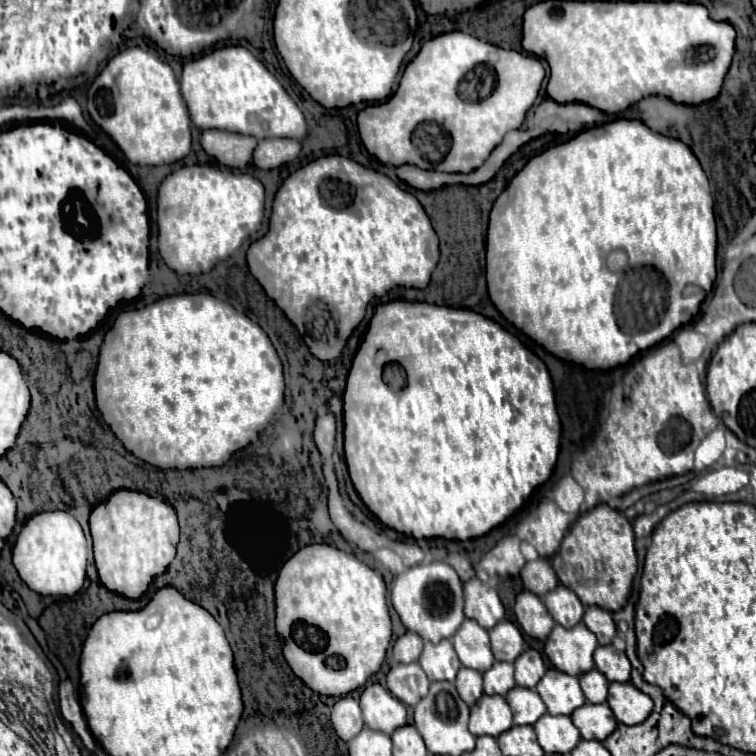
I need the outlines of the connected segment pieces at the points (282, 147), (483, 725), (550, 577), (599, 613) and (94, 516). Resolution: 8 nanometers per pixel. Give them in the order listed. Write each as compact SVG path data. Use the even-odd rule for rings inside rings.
M264 138L258 142L252 154L252 162L260 170L278 168L300 154L300 142L292 138Z
M482 694L470 708L470 732L474 736L500 736L512 726L512 712L504 696Z
M536 558L532 562L526 562L520 576L522 576L524 588L528 588L538 596L544 596L548 590L554 590L558 586L558 578L550 558Z
M588 606L584 612L582 622L596 634L598 644L606 646L616 636L616 624L612 620L612 614L600 606Z
M116 490L90 514L94 558L102 584L126 598L140 598L152 578L162 574L176 556L178 520L176 512L162 498L152 498L136 490Z

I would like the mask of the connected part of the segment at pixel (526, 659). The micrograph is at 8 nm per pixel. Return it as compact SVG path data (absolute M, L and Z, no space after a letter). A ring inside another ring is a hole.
M526 648L514 660L514 680L518 686L534 688L544 676L544 672L546 672L546 666L542 662L542 656L534 648Z

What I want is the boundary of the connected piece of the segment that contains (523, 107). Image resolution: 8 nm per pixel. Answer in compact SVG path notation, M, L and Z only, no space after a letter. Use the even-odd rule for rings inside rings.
M446 32L428 40L408 62L402 80L388 102L372 104L358 112L358 132L366 150L384 164L414 164L424 170L434 170L434 166L438 166L442 172L466 174L476 170L490 156L490 152L502 142L508 130L520 128L528 108L538 96L542 80L544 68L538 58L492 46L464 32ZM412 142L430 162L420 158Z

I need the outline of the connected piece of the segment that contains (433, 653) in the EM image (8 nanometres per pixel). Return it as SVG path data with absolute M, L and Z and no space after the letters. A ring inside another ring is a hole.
M440 640L438 644L426 642L424 650L418 658L418 664L430 678L430 682L436 680L448 680L454 682L458 670L460 670L460 660L456 658L456 650L450 640Z

